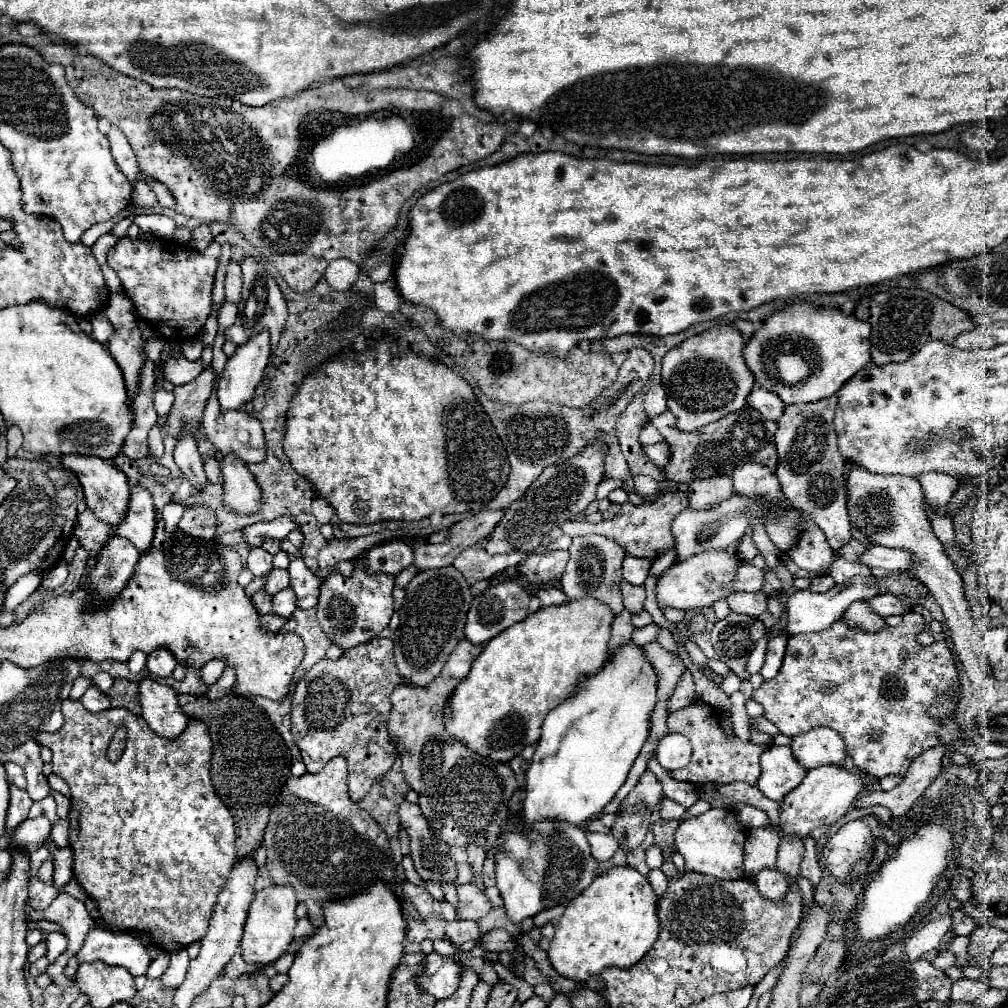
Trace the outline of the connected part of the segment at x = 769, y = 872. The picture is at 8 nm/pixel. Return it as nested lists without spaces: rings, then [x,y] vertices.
[[[764,869],[756,875],[756,885],[760,895],[766,901],[780,901],[788,887],[784,885],[784,877],[780,877],[780,873],[776,873],[776,869]]]

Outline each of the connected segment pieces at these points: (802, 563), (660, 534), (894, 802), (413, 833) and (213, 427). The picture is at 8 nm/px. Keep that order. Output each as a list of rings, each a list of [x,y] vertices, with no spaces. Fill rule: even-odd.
[[[806,515],[804,535],[792,551],[792,561],[812,575],[826,575],[834,561],[834,551],[830,549],[824,533]]]
[[[662,493],[660,497],[656,497],[656,501],[644,503],[640,507],[634,507],[632,503],[622,505],[622,511],[614,519],[602,521],[598,525],[590,525],[588,521],[568,521],[564,523],[564,533],[570,537],[582,537],[588,533],[604,535],[604,537],[614,539],[628,555],[654,561],[656,557],[664,555],[668,549],[672,549],[674,541],[672,541],[670,523],[686,507],[688,507],[688,497],[684,493]]]
[[[948,747],[928,749],[920,757],[916,757],[908,771],[904,773],[902,781],[890,789],[890,791],[876,791],[876,793],[864,793],[856,799],[854,807],[870,807],[870,805],[884,805],[892,811],[894,817],[902,817],[916,799],[924,793],[924,789],[940,775],[942,771],[942,757]]]
[[[402,801],[400,809],[400,825],[408,831],[410,837],[410,855],[414,859],[416,873],[422,879],[430,881],[448,881],[452,883],[456,877],[454,861],[448,857],[448,847],[438,845],[428,829],[428,823],[418,805]]]
[[[216,387],[210,395],[208,407],[204,411],[202,417],[202,425],[204,425],[204,433],[206,433],[206,441],[220,451],[222,455],[236,455],[238,459],[246,461],[246,463],[260,463],[266,457],[266,445],[264,445],[264,431],[258,419],[248,417],[246,413],[224,413],[224,417],[220,415],[220,407],[216,401]]]

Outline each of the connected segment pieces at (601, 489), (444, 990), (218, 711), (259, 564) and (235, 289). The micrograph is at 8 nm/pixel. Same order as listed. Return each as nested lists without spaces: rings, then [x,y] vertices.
[[[617,479],[602,480],[597,487],[596,499],[605,499],[612,490],[620,487],[623,488],[623,483]]]
[[[430,953],[424,963],[424,971],[416,975],[416,985],[422,993],[432,995],[436,1001],[452,997],[462,973],[460,961],[452,957],[440,957]]]
[[[234,693],[222,699],[180,695],[178,701],[188,717],[198,717],[210,727],[210,737],[214,741],[210,777],[216,793],[234,817],[238,861],[252,857],[254,851],[262,845],[264,829],[272,805],[276,803],[276,795],[290,777],[290,751],[276,727],[268,721],[266,713],[246,697]]]
[[[250,549],[250,555],[248,555],[248,571],[254,575],[254,577],[264,577],[272,571],[272,555],[266,553],[264,549]]]
[[[230,261],[230,265],[226,267],[226,301],[228,303],[238,303],[240,301],[240,293],[242,293],[240,265]]]

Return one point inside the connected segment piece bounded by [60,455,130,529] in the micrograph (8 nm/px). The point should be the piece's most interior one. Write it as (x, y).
(106, 490)

